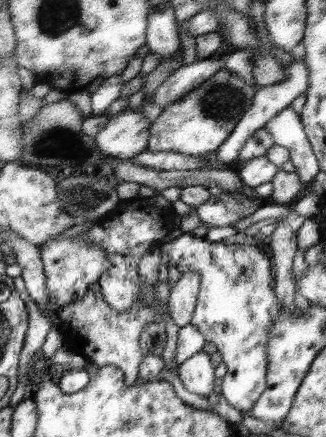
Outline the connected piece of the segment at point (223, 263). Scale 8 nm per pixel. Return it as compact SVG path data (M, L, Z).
M175 233L159 246L161 253L168 254L169 264L175 265L182 273L195 271L201 278L197 305L191 319L191 324L198 327L206 341L216 345L222 355L222 361L227 365L226 374L222 378L222 396L238 410L248 410L262 395L267 384L267 343L271 338L271 327L281 314L279 300L274 291L275 277L270 259L251 243L227 244L224 241L210 242L206 237L196 237L192 233Z

